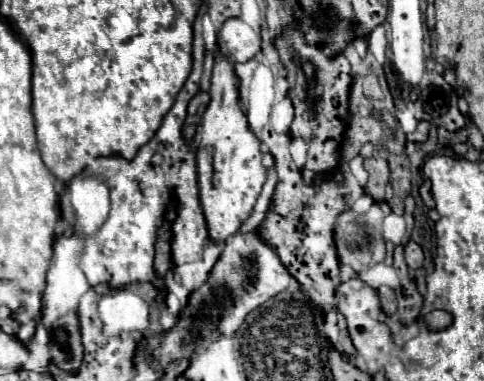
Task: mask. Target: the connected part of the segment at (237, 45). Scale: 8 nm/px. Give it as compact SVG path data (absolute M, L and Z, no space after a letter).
M229 19L221 27L221 43L229 57L237 63L245 63L261 53L261 37L241 19Z

